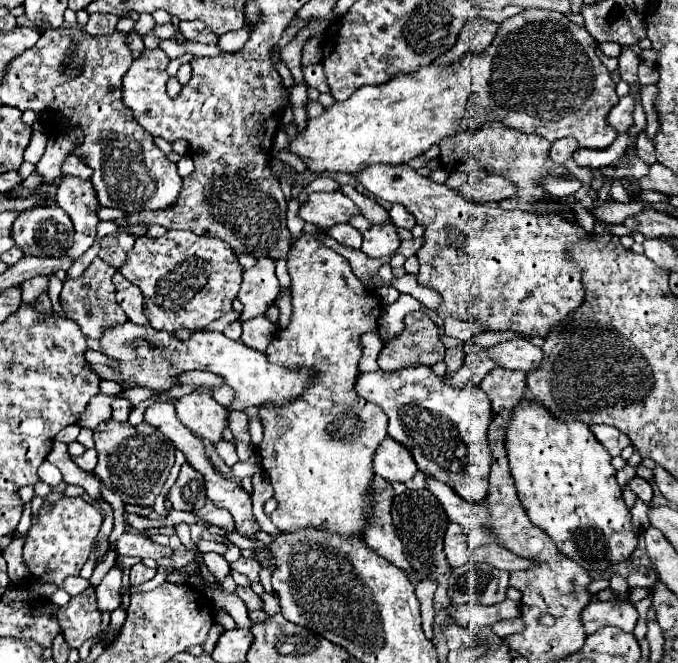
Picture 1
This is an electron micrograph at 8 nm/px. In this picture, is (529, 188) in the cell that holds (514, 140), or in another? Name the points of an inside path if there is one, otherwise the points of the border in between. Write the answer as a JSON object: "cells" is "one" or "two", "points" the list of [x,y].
{"cells":"one","points":[[505,154]]}

